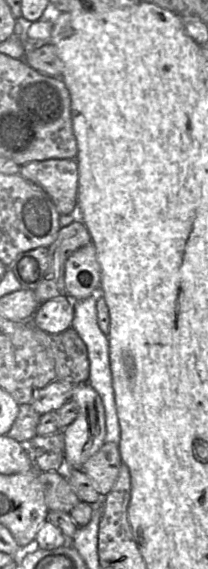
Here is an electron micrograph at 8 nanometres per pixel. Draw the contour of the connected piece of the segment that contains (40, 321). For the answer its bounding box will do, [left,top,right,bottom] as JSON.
[31,296,74,334]

